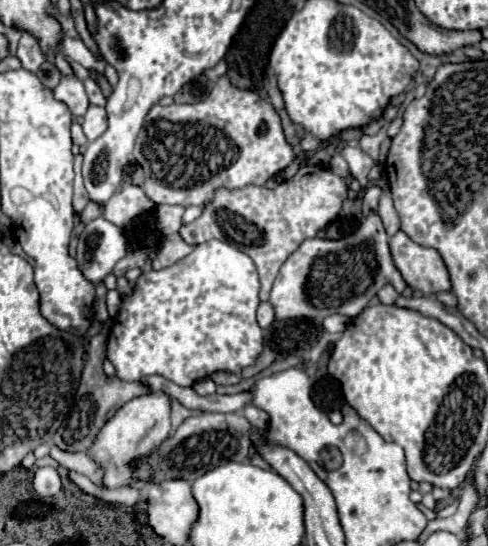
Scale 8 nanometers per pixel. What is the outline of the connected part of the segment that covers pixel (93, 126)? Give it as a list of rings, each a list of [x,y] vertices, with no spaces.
[[[89,107],[83,115],[83,133],[87,141],[95,141],[99,135],[107,131],[107,113],[103,107]]]

